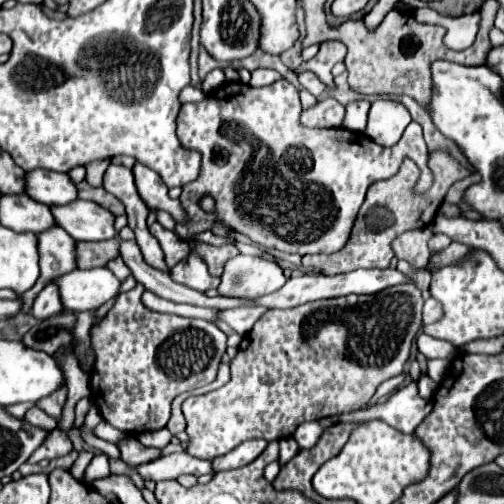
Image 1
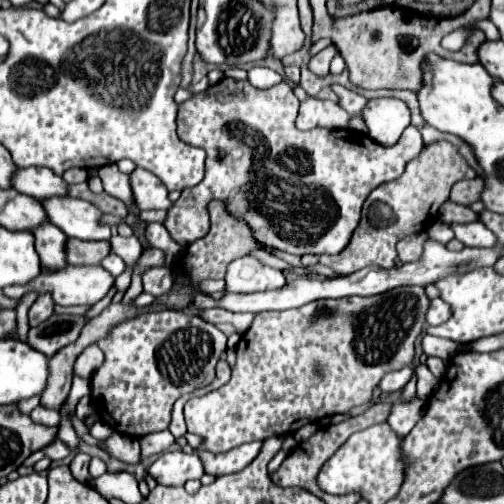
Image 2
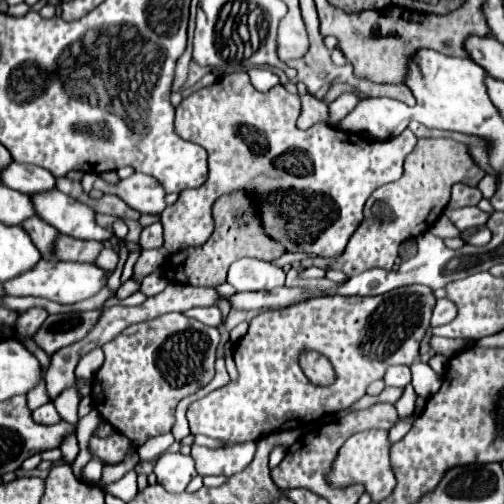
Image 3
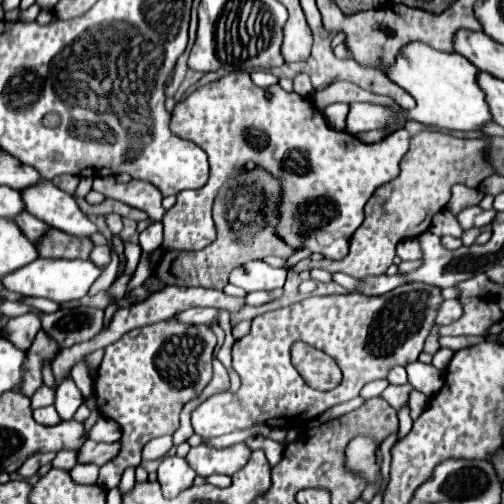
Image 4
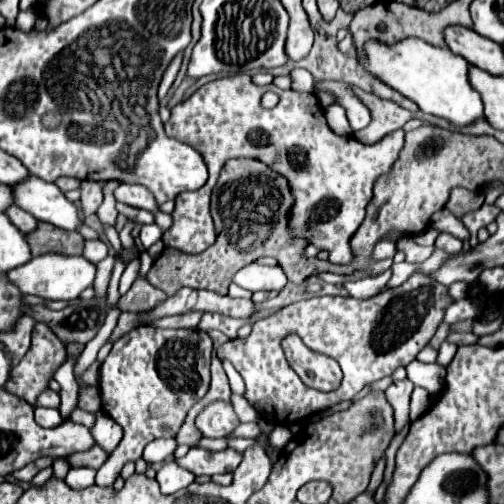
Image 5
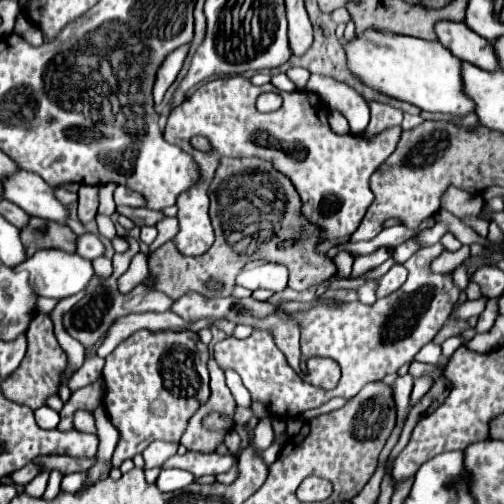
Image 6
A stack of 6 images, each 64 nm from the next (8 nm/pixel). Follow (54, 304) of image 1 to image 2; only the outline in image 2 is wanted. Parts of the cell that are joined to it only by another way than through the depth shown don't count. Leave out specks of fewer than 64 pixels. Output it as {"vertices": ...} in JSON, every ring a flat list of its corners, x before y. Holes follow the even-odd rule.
{"vertices":[[46,292,46,294,40,294,38,300,32,304,32,308,30,308,30,312,28,312,30,326,42,324,42,322,48,320,52,314,54,314,54,300,52,300,52,296,50,296,48,292]]}

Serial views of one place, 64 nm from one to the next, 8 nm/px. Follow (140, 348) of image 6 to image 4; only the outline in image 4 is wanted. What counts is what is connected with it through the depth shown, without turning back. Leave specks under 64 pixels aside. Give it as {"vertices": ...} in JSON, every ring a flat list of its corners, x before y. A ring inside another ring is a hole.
{"vertices":[[176,318,162,320,126,332,104,350,104,360,94,376,94,396,98,412,122,428,120,460,110,460,100,468,98,484,116,488,126,468,140,464,140,452,152,438,174,434,184,402,196,398,212,378,212,354,216,334,208,326,180,324]]}

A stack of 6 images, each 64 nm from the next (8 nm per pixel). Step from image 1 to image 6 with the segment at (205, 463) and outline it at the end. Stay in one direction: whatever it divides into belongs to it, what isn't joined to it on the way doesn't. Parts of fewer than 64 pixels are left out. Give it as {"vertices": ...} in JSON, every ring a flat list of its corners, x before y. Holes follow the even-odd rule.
{"vertices":[[162,468,160,470,160,476,156,480,156,486,162,490,162,492,174,492,174,490,180,490,188,484,194,482,194,476,186,470,178,470,178,468]]}

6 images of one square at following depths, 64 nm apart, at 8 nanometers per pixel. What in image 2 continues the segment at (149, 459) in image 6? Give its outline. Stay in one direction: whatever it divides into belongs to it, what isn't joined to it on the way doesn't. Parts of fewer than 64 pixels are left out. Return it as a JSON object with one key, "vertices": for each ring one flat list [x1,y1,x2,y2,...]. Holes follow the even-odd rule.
{"vertices":[[162,430,162,432,152,432,146,436,140,436,140,446,142,446,142,454,144,458,160,454,164,450,170,448,170,444,174,444,174,436,170,434,170,430]]}

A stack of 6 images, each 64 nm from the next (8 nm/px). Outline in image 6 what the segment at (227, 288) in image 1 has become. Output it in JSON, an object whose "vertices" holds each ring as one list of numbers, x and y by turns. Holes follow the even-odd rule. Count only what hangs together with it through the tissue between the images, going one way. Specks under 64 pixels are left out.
{"vertices":[[264,264,256,268,246,268,236,276,236,284,248,288,248,290,258,290,266,288,272,292,282,292,288,282,288,270,280,264]]}

